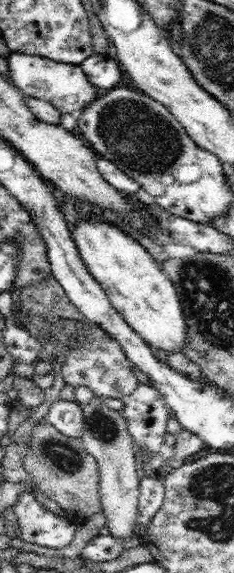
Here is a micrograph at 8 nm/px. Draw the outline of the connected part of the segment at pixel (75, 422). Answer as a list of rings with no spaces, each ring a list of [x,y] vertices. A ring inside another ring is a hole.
[[[57,400],[51,403],[46,415],[49,422],[61,434],[69,438],[82,438],[84,431],[84,413],[82,406],[76,402]]]

